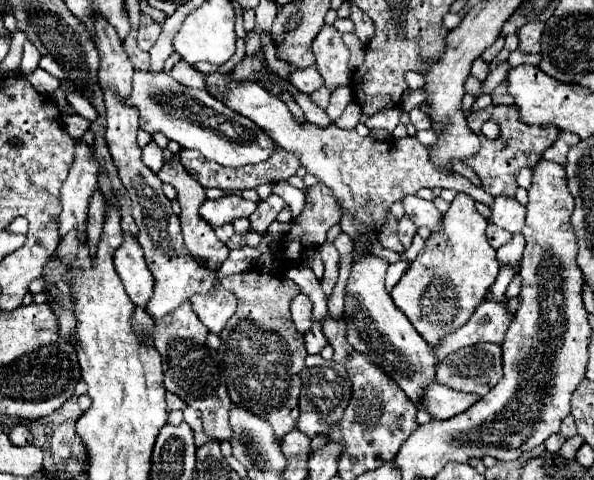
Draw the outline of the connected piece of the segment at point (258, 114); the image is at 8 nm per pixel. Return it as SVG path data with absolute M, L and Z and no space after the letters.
M207 74L207 84L225 88L225 104L251 118L259 128L263 128L275 144L285 148L287 152L295 152L301 156L301 164L315 174L325 186L329 186L343 210L349 210L355 220L361 224L375 228L385 222L385 214L389 206L397 200L403 200L409 194L415 194L421 188L453 188L457 192L471 194L477 202L489 204L493 198L479 186L473 186L461 174L447 174L435 170L431 166L427 146L417 138L389 138L389 140L371 140L361 138L355 130L341 130L337 126L319 128L309 122L297 124L279 98L273 98L267 90L263 90L255 82L233 82L229 74Z

